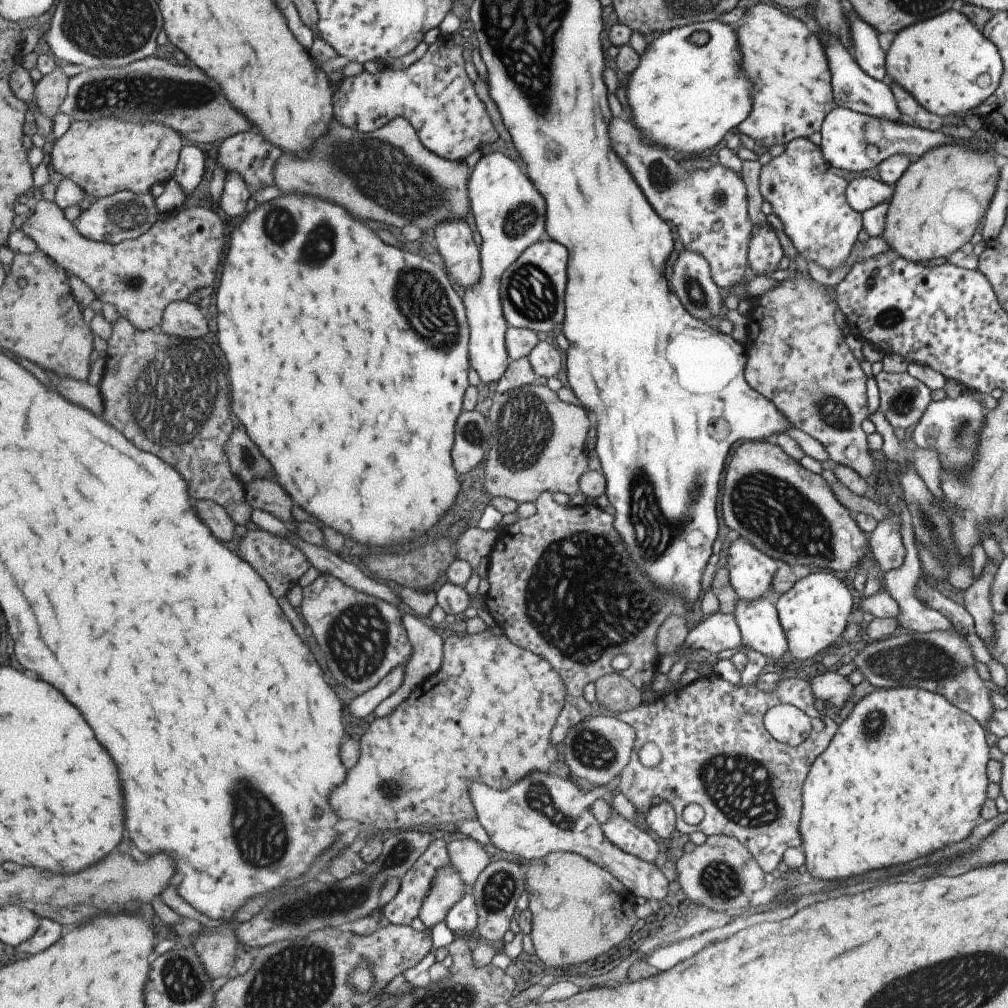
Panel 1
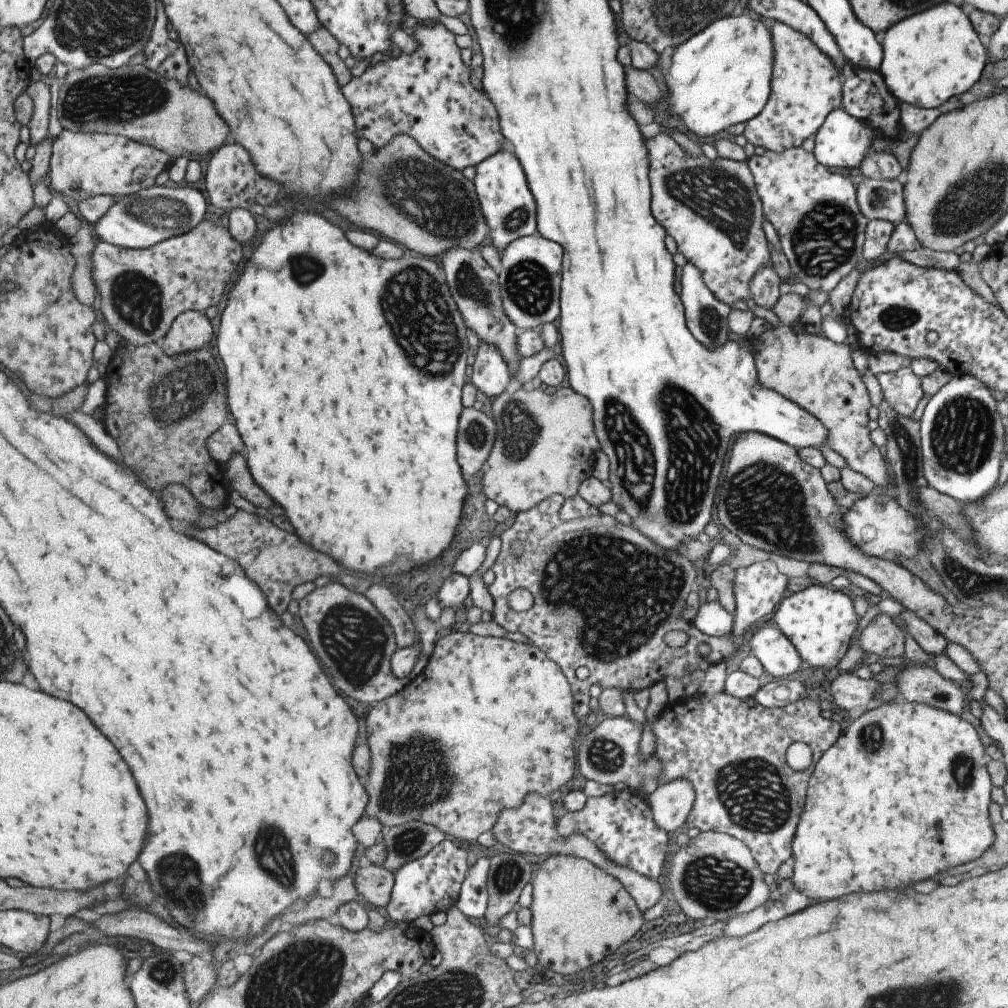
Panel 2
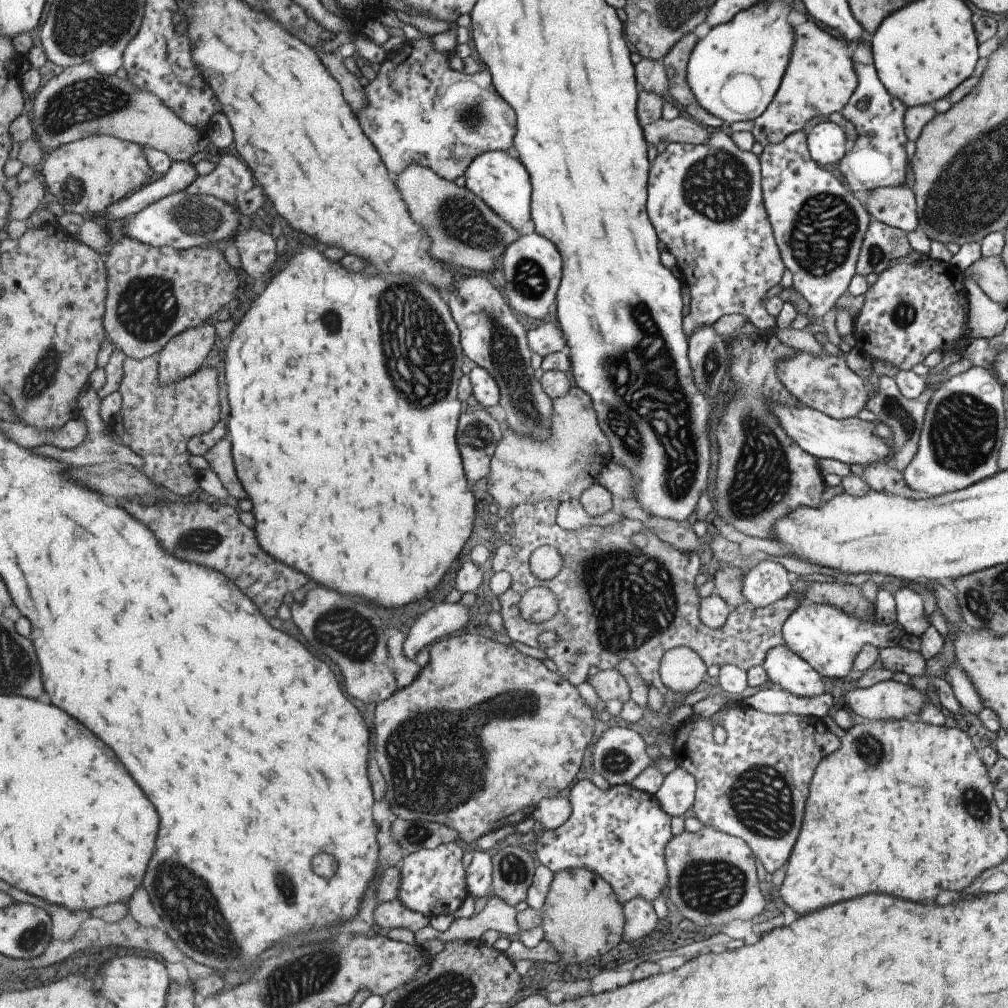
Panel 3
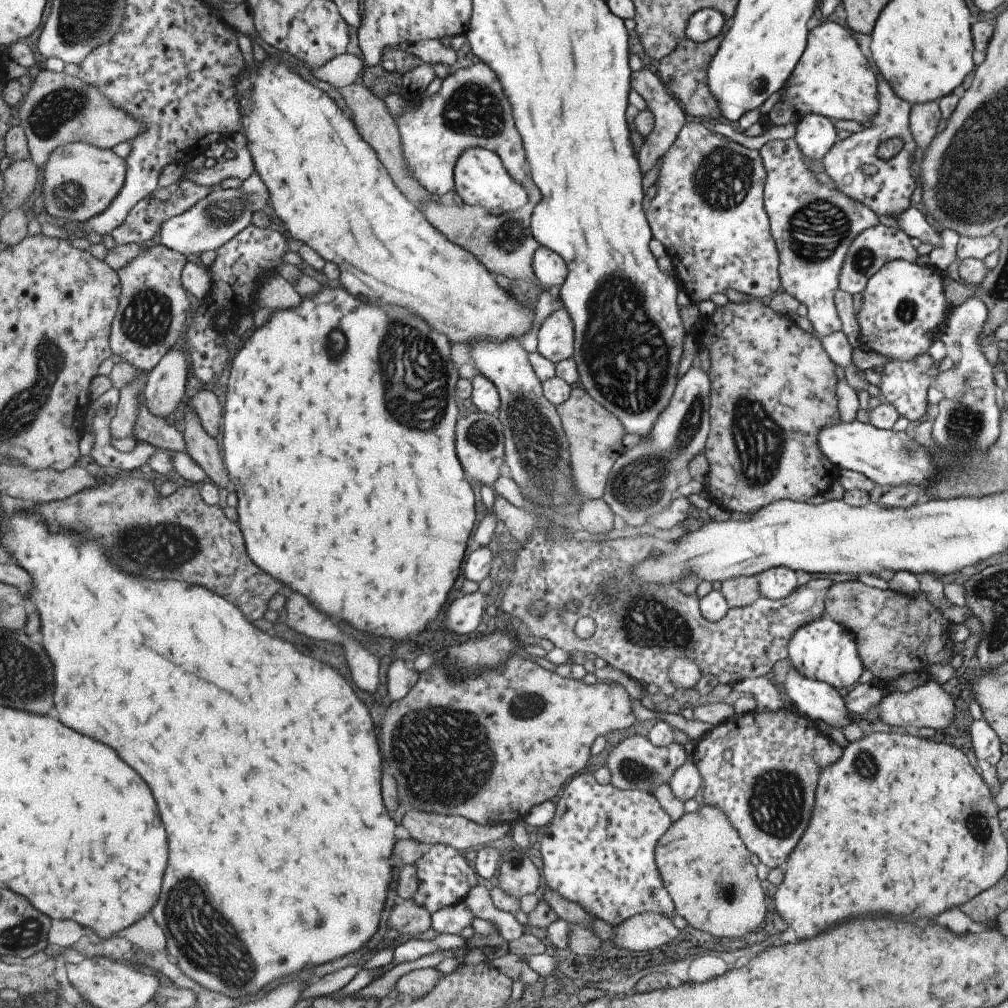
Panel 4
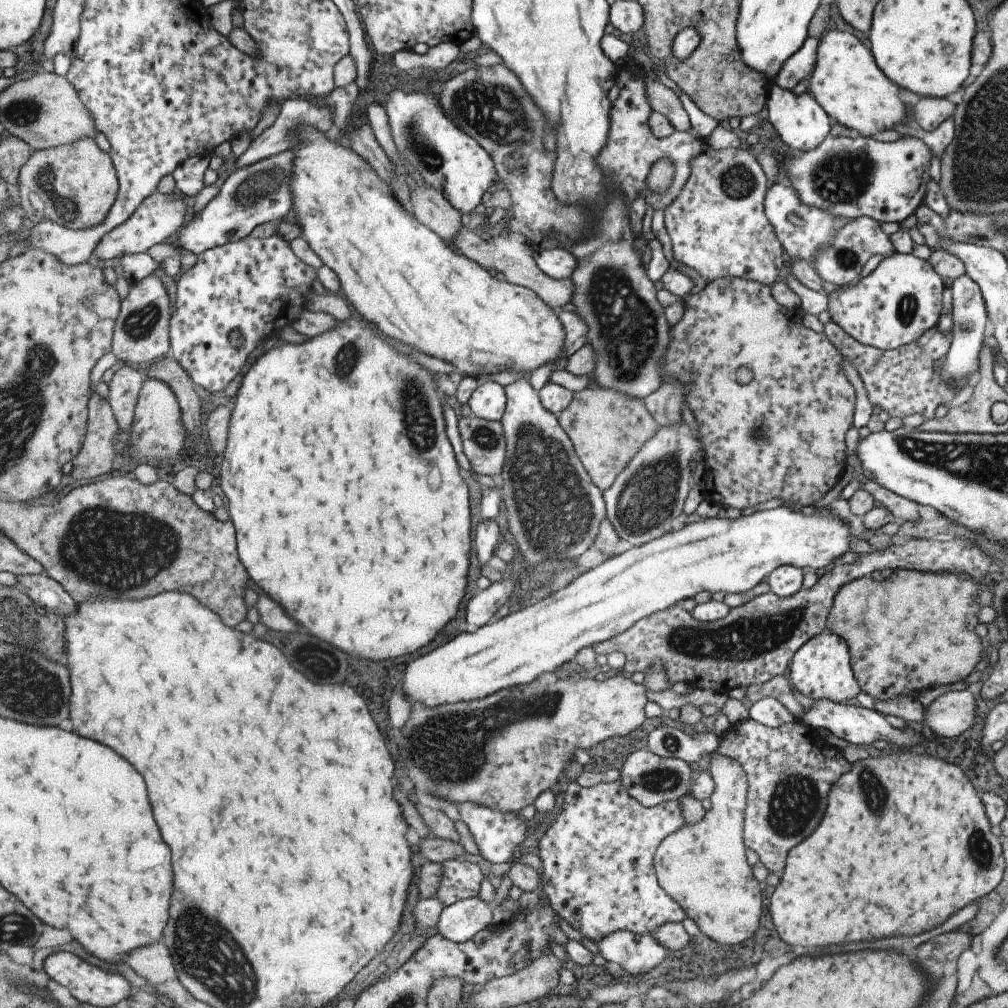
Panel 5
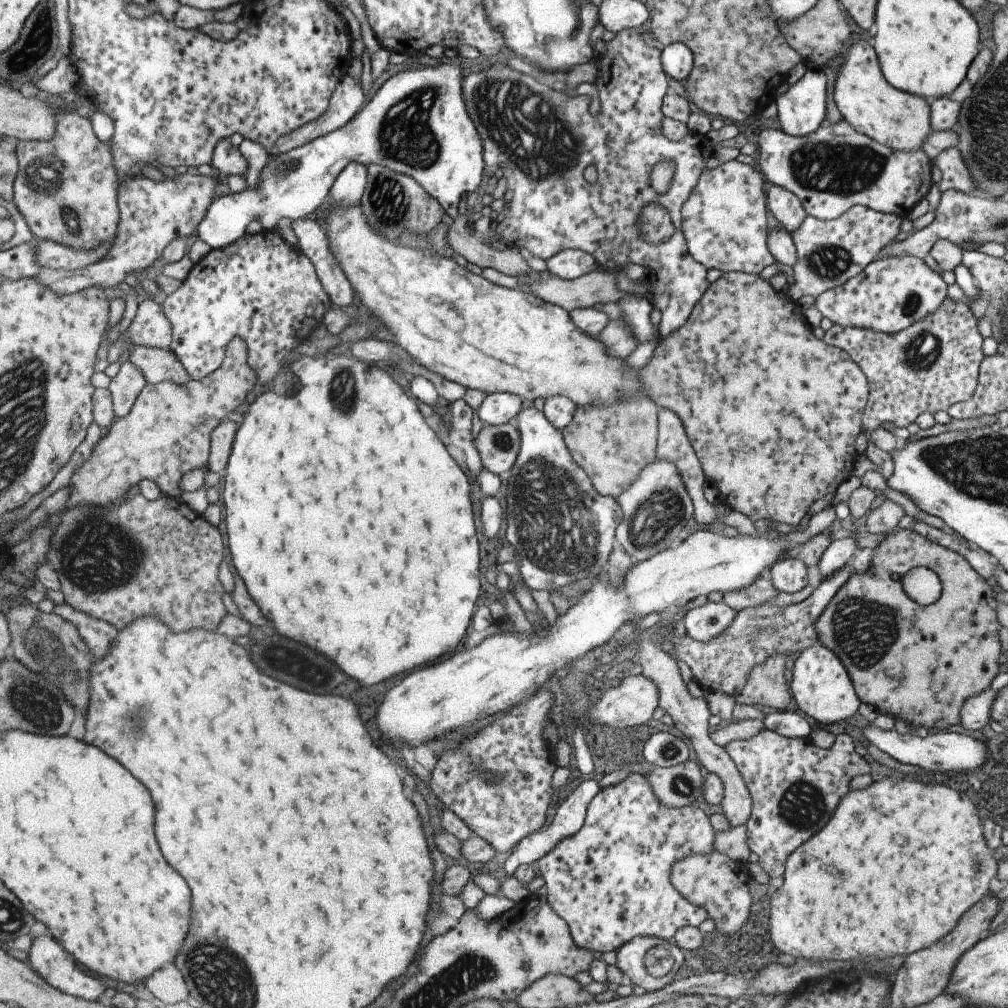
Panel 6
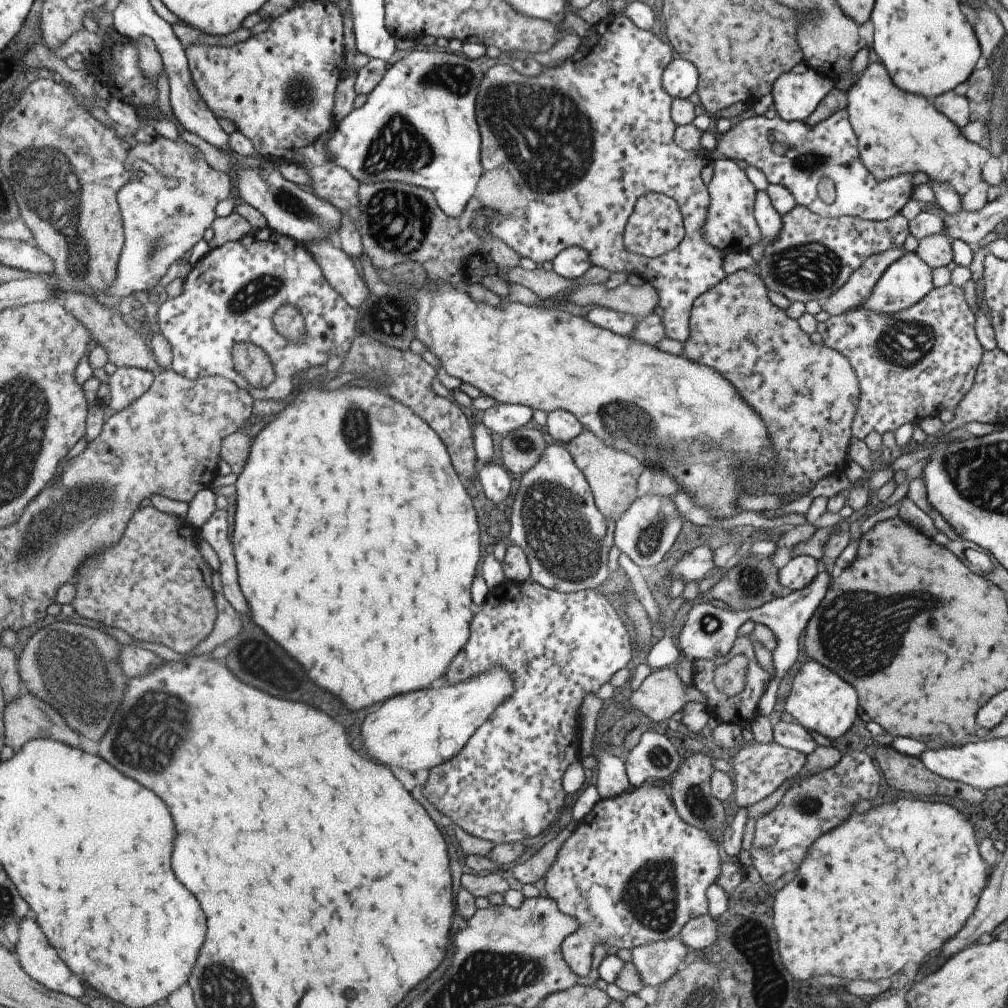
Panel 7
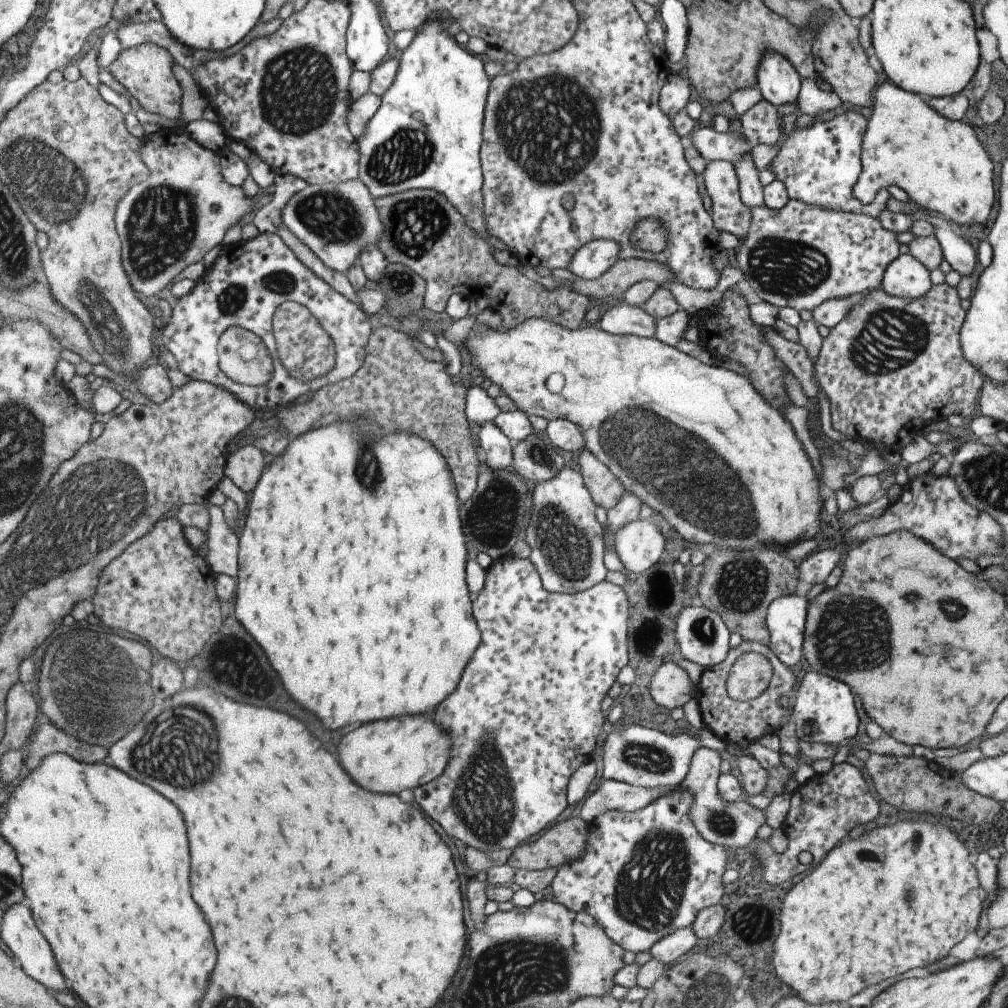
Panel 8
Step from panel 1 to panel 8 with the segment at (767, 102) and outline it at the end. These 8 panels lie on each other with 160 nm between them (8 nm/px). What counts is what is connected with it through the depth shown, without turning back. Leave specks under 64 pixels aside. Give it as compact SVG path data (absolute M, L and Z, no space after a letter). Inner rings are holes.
M889 81L883 82L879 86L875 86L872 91L871 96L871 114L867 119L867 128L863 132L863 138L861 138L861 149L860 149L860 162L862 163L863 172L859 176L857 184L854 186L854 198L857 198L862 204L868 204L873 201L873 198L881 188L887 188L888 186L897 186L901 188L905 194L907 194L908 201L911 206L917 207L924 211L935 212L938 219L944 219L947 216L947 219L951 220L951 223L955 225L965 226L971 224L983 224L991 212L991 206L993 206L993 200L995 200L995 194L993 194L993 164L989 160L989 156L986 154L980 139L978 136L975 136L973 130L968 126L968 124L963 121L953 121L940 116L926 104L926 99L921 95L915 95L914 93L909 93L908 91L903 91L898 87L895 87Z

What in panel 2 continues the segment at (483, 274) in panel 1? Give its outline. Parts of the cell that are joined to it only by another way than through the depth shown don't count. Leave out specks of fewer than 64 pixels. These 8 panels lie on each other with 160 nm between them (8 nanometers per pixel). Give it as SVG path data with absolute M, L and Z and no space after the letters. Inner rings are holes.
M501 149L474 167L475 175L472 179L474 191L490 230L487 243L500 253L511 241L535 232L535 204L527 188L523 170L511 152ZM479 344L471 365L470 383L487 398L498 397L509 382L510 372L494 345Z

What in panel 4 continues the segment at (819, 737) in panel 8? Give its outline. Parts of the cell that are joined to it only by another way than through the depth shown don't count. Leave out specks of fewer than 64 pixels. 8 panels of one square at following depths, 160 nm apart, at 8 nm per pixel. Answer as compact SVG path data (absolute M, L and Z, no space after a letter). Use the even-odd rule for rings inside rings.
M826 615L799 627L791 635L787 650L788 662L799 674L828 684L835 690L855 684L864 669L856 651L854 634Z

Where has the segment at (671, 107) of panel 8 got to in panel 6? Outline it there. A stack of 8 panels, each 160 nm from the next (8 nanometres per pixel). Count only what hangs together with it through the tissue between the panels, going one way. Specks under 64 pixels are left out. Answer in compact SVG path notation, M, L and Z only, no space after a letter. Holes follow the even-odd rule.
M673 42L665 45L660 51L661 69L673 86L679 86L685 81L693 66L692 55L685 44Z

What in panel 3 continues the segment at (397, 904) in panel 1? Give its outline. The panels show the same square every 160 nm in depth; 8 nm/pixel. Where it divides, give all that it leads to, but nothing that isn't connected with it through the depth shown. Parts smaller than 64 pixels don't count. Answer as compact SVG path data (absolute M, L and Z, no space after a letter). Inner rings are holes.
M454 843L421 849L402 858L402 883L398 898L403 906L426 917L452 914L467 896L463 853Z

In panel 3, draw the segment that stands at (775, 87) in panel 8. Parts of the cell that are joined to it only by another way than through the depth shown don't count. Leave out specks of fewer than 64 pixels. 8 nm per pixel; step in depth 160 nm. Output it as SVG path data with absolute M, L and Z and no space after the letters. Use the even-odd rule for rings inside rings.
M832 122L817 123L806 135L809 156L819 166L837 162L848 147L843 128Z

